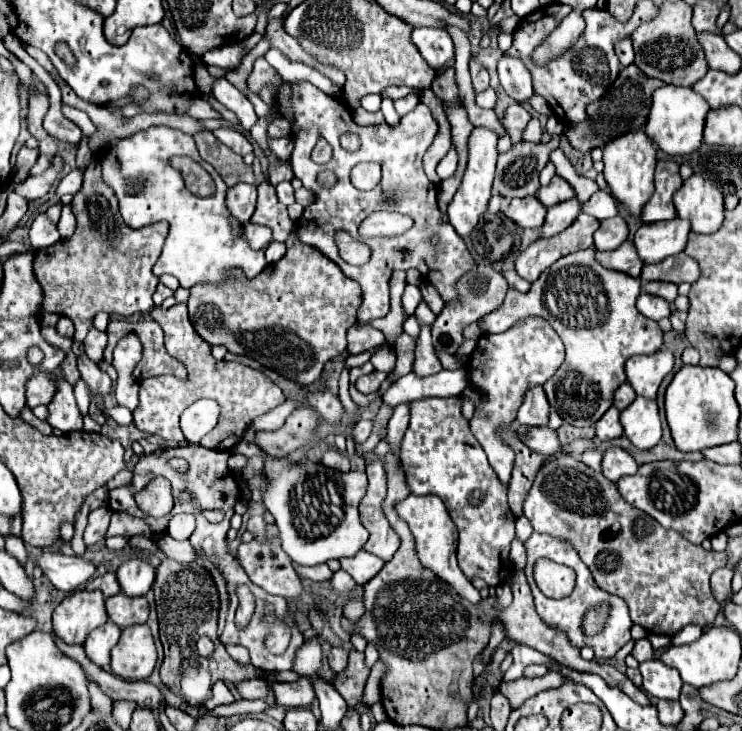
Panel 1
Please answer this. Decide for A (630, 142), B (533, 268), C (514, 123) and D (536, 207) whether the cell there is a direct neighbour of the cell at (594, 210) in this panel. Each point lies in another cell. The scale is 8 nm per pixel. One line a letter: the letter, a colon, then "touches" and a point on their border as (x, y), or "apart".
A: touches (612, 195)
B: touches (590, 215)
C: apart
D: apart

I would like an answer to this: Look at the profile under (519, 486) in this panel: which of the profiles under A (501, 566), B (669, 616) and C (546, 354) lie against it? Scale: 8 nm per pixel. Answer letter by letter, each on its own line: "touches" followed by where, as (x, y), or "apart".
A: touches (508, 502)
B: touches (531, 486)
C: touches (509, 445)

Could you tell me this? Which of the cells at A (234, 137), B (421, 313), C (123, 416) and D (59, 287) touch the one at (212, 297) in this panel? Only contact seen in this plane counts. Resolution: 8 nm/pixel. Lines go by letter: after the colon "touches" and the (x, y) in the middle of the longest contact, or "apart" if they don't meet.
A: apart
B: apart
C: apart
D: apart

